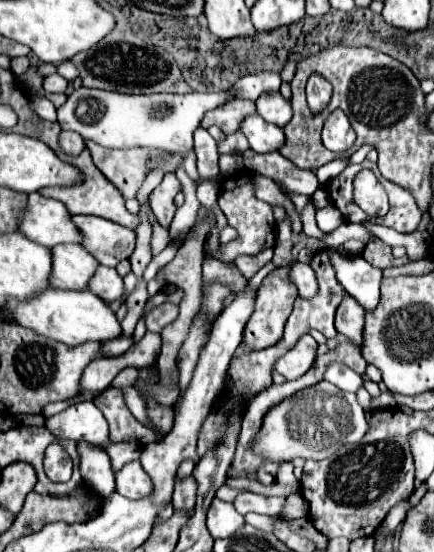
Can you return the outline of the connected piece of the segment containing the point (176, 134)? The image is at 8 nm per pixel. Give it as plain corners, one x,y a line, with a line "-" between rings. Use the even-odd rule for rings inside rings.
75,89
67,101
57,109
57,121
63,131
77,131
83,139
91,139
103,147
147,147
165,149
171,153
187,153
193,149
193,133
203,115
227,101
227,93
187,93
187,95
121,95
99,89
-
95,99
107,107
103,117
95,123
85,123
75,115
79,101

